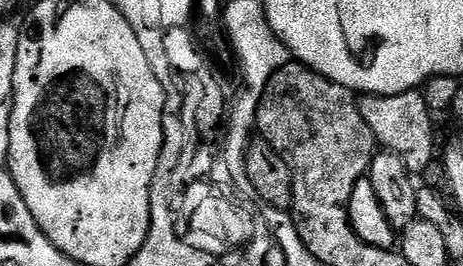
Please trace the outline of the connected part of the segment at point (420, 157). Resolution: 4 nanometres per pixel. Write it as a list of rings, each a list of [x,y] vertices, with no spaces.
[[[413,90],[389,96],[364,94],[359,97],[358,103],[362,118],[366,118],[366,126],[370,126],[377,145],[398,154],[409,174],[426,171],[431,166],[432,159],[435,156],[437,159],[438,144],[436,148],[436,136],[432,133],[434,113],[426,106],[423,91]]]

